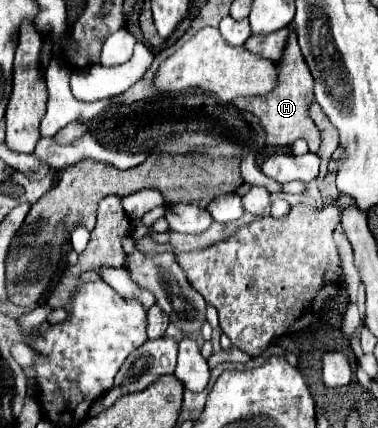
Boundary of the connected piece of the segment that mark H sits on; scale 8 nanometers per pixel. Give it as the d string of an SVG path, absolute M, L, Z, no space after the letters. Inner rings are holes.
M290 34L286 50L284 50L284 58L276 66L278 66L278 86L270 94L256 96L256 98L236 98L236 100L232 100L232 104L238 110L252 112L260 120L260 126L266 132L268 146L284 146L284 144L288 146L294 140L304 138L310 146L310 152L316 153L318 146L320 146L320 132L308 114L308 104L314 100L314 94L312 94L314 80L312 80L312 74L304 62L304 56L298 48L294 34Z

